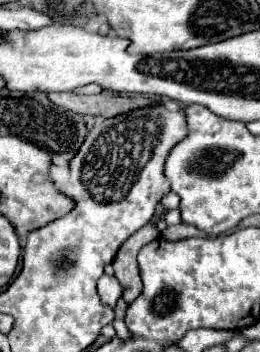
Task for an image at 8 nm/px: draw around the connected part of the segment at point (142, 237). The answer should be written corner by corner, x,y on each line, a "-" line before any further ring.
148,223
144,225
140,231
136,231
134,235
130,235
124,245
120,247
112,267
114,267
114,277
120,281
122,285
122,299
126,303
132,303
140,291
142,291
142,281
140,281
140,273
138,273
138,261
136,255
138,251
150,243
152,239
158,239
160,231
156,229
156,225

